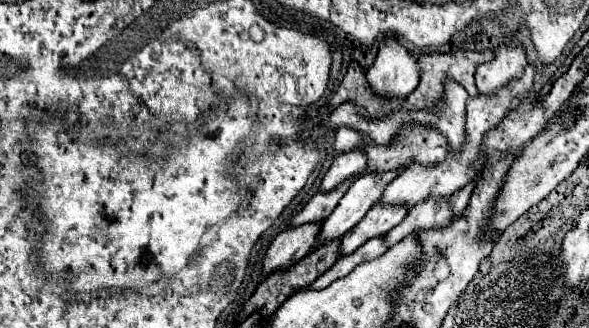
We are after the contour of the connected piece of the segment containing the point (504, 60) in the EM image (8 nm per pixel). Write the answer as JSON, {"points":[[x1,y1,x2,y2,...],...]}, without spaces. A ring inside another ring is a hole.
{"points":[[505,45,495,51,491,63,483,63,477,67,475,83,481,95,493,95,499,89,507,87,513,79,521,79,527,67,527,59,521,47]]}

